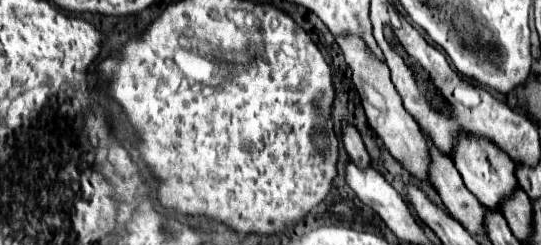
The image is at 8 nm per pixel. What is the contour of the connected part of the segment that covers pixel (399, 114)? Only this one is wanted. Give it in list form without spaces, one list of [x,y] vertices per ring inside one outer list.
[[[337,39],[337,43],[347,59],[347,65],[353,69],[353,83],[361,95],[371,129],[375,129],[387,151],[403,165],[403,169],[407,169],[415,179],[431,185],[429,181],[431,157],[429,157],[429,147],[425,145],[427,141],[421,135],[421,129],[417,127],[415,119],[405,111],[401,97],[389,79],[389,67],[381,67],[381,63],[373,63],[373,59],[369,59],[369,55],[361,51],[361,43],[357,43],[357,39]]]

